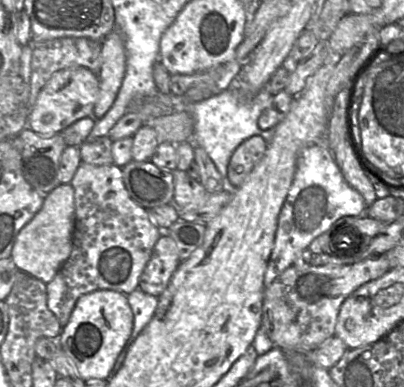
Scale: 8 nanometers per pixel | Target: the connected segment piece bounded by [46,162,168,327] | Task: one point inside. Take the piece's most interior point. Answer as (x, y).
(113, 239)

